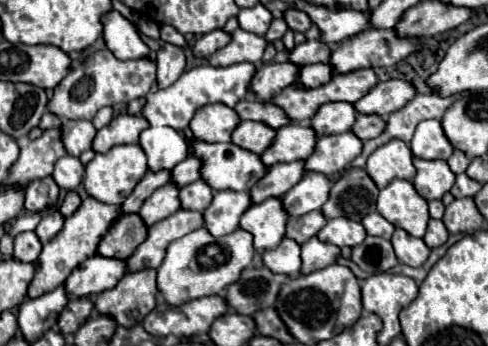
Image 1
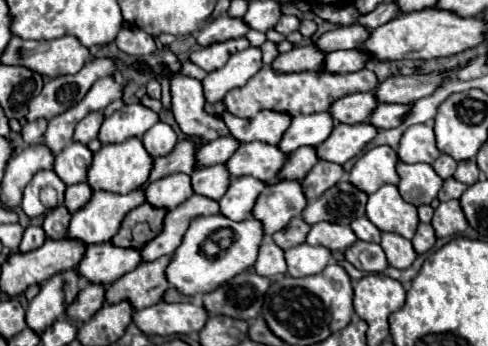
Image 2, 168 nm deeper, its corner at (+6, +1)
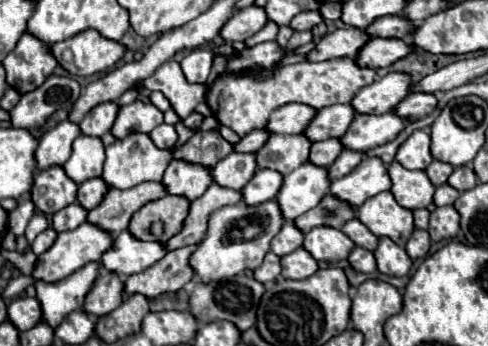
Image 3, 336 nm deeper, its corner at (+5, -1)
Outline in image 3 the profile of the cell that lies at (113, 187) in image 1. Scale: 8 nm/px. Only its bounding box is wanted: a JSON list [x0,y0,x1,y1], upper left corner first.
[102,121,196,188]

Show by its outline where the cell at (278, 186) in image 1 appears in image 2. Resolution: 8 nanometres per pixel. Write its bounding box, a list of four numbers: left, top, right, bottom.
[277,146,317,180]

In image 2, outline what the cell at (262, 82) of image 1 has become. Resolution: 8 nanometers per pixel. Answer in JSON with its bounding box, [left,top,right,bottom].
[271,46,323,74]

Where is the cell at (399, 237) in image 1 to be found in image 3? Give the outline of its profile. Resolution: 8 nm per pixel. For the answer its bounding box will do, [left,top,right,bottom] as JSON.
[374,238,412,276]

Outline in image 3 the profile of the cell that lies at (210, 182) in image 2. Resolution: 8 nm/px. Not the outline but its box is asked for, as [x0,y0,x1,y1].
[212,152,258,190]

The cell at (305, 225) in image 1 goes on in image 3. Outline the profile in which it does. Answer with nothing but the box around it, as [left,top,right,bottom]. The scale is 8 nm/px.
[272,220,304,256]

